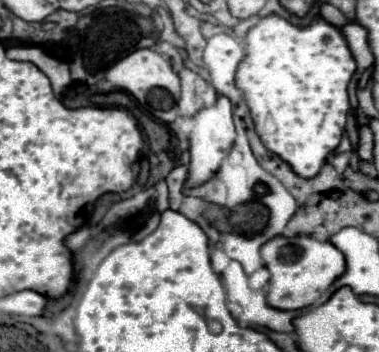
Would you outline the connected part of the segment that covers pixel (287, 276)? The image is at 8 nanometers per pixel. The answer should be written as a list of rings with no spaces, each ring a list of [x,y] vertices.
[[[309,235],[275,237],[261,247],[261,257],[271,273],[267,305],[281,311],[297,311],[309,307],[321,293],[345,271],[343,253],[329,241],[315,241]]]

